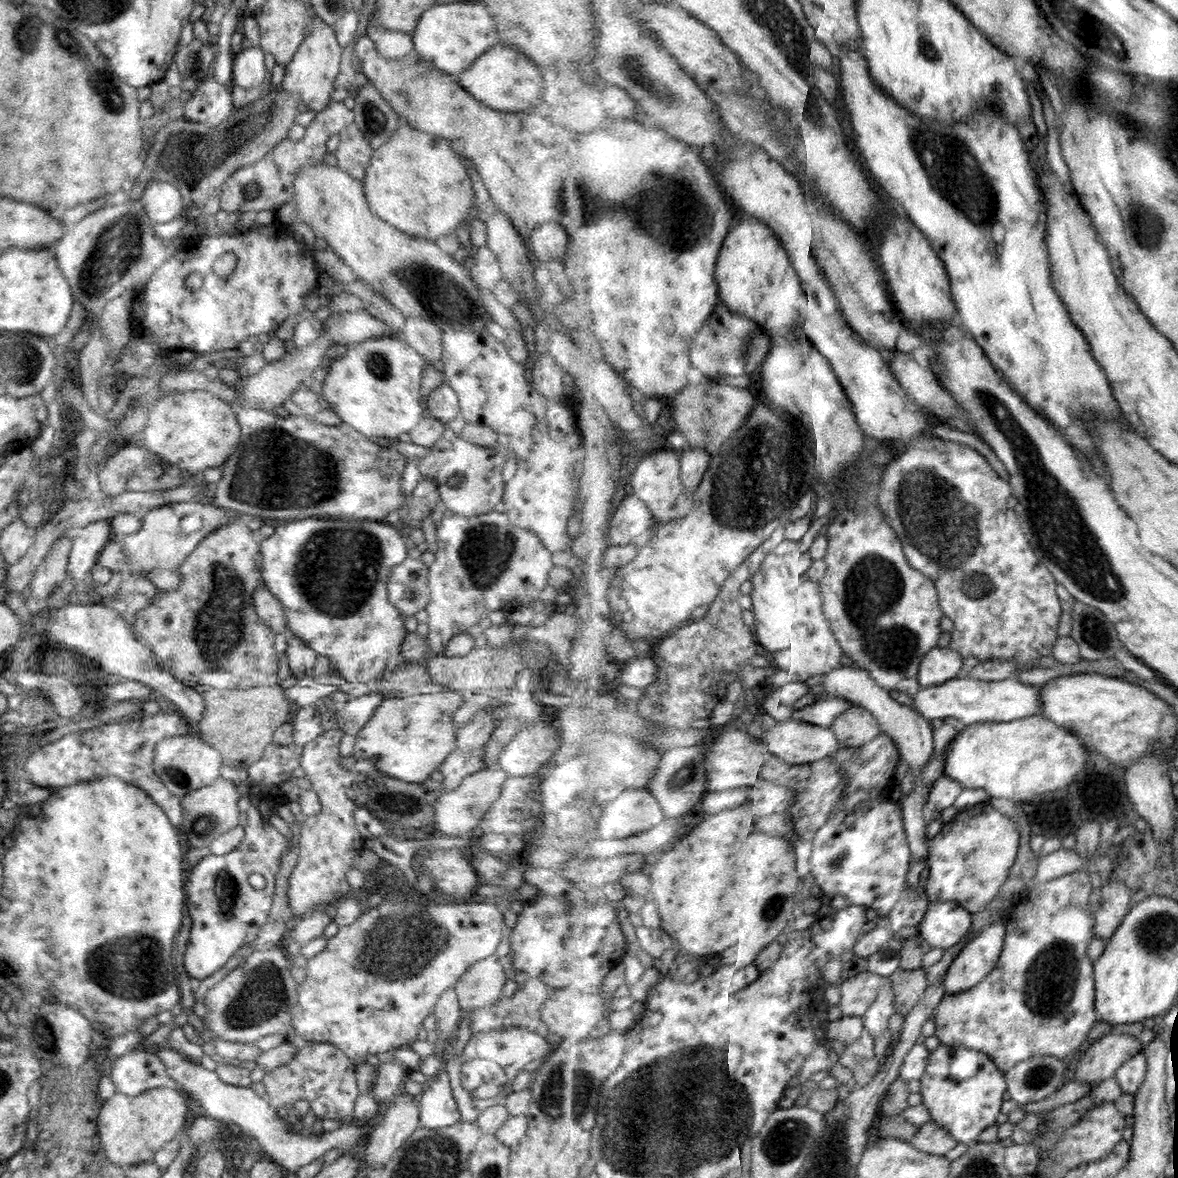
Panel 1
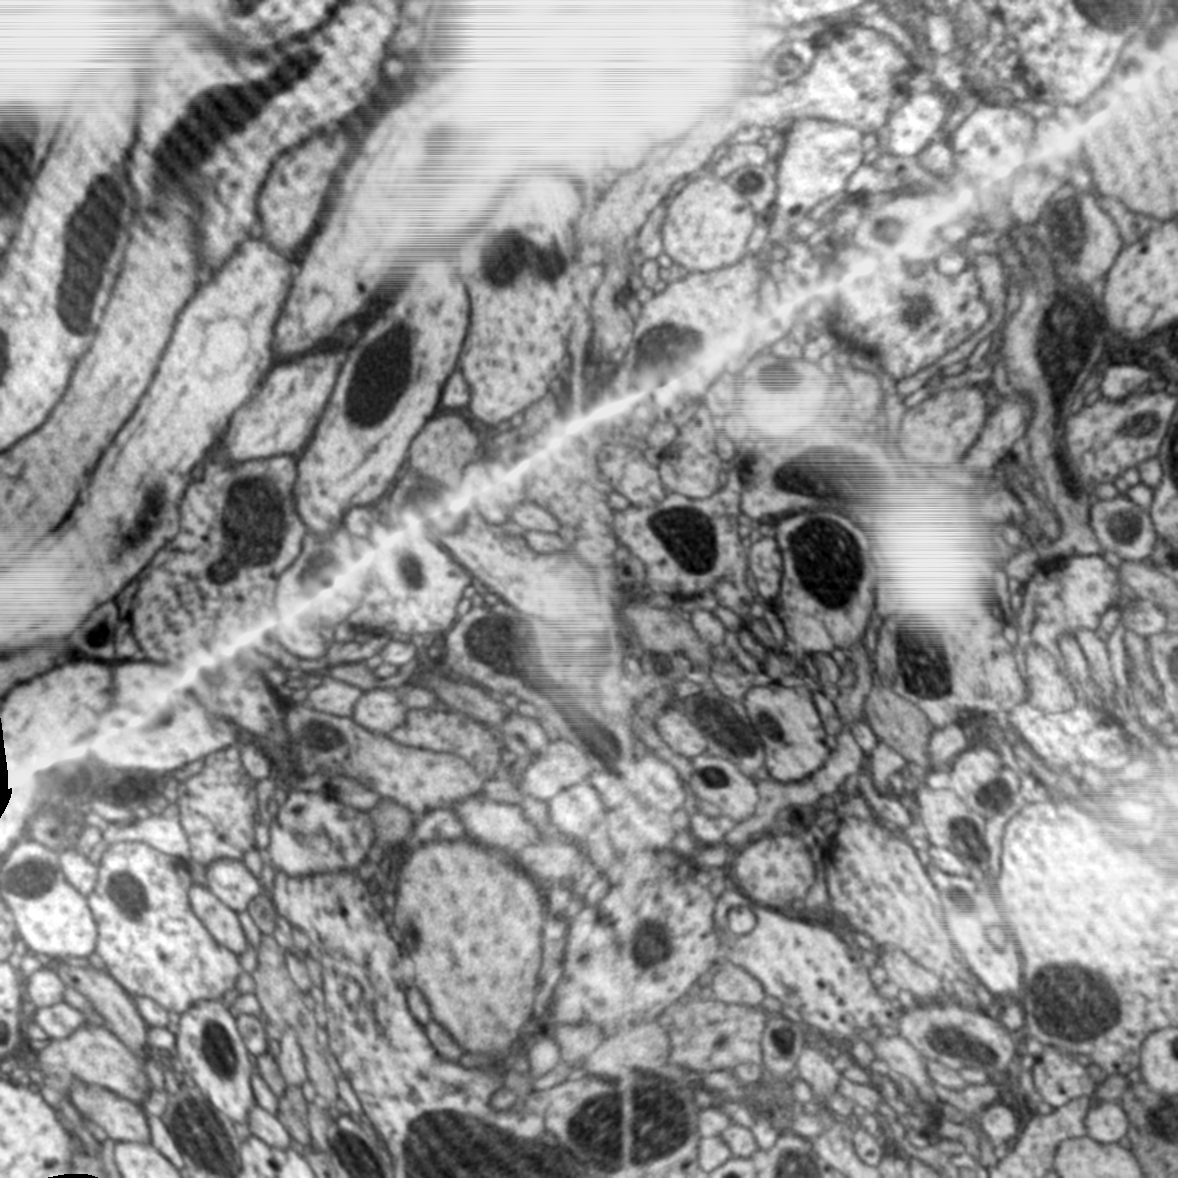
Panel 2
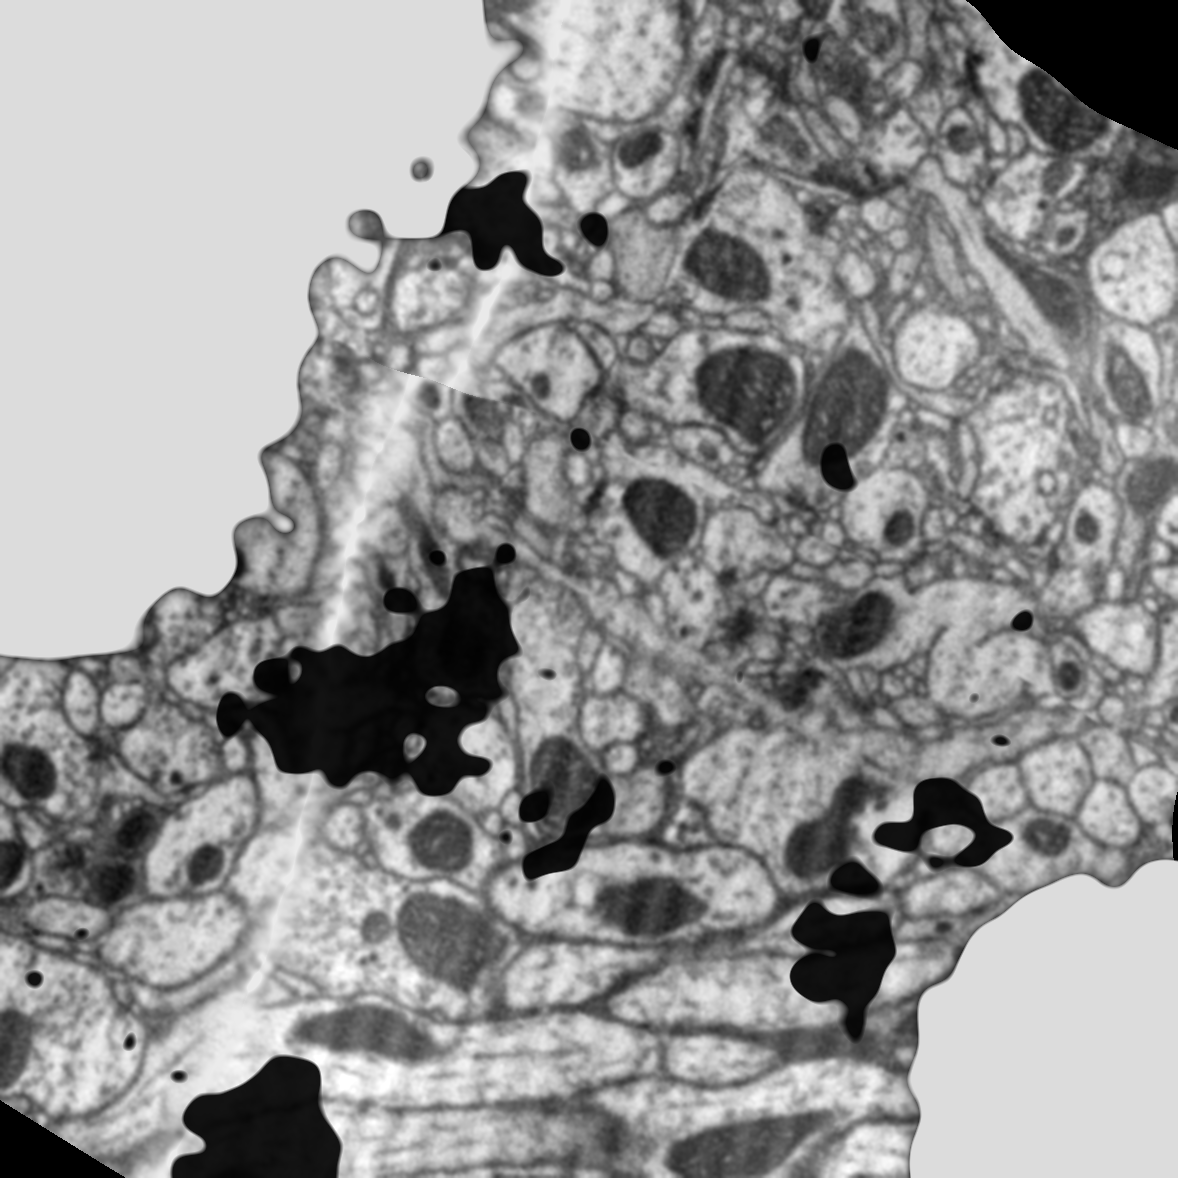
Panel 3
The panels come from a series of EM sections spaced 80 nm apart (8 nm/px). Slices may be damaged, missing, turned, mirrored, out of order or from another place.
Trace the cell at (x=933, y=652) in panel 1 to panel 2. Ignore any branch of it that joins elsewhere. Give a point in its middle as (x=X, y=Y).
(x=296, y=636)

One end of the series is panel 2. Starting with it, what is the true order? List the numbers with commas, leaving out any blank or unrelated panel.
2, 3, 1

